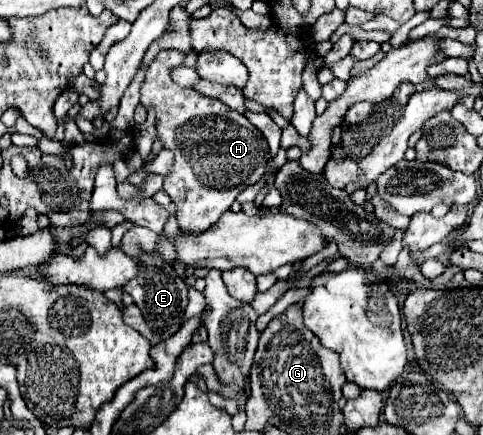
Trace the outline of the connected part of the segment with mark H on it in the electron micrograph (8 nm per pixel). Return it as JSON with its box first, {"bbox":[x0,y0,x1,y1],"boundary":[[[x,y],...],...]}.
{"bbox":[140,50,268,234],"boundary":[[[162,50],[154,58],[154,62],[146,68],[146,78],[140,88],[140,104],[146,110],[156,112],[156,132],[162,140],[164,148],[174,154],[172,170],[164,178],[164,190],[170,194],[172,202],[176,204],[176,220],[178,228],[188,234],[202,234],[212,224],[218,222],[218,218],[230,210],[236,196],[250,184],[254,184],[266,170],[268,162],[268,144],[260,130],[248,122],[244,114],[238,114],[234,110],[228,110],[220,100],[200,96],[196,90],[188,90],[172,82],[170,72],[172,68],[178,68],[184,64],[186,52],[180,50]]]}

